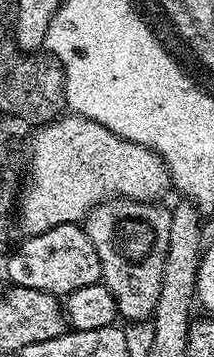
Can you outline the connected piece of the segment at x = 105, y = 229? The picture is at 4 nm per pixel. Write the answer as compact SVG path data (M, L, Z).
M107 200L87 215L85 227L97 258L101 258L101 280L117 302L124 321L150 321L161 294L161 270L169 250L171 208L146 200Z

